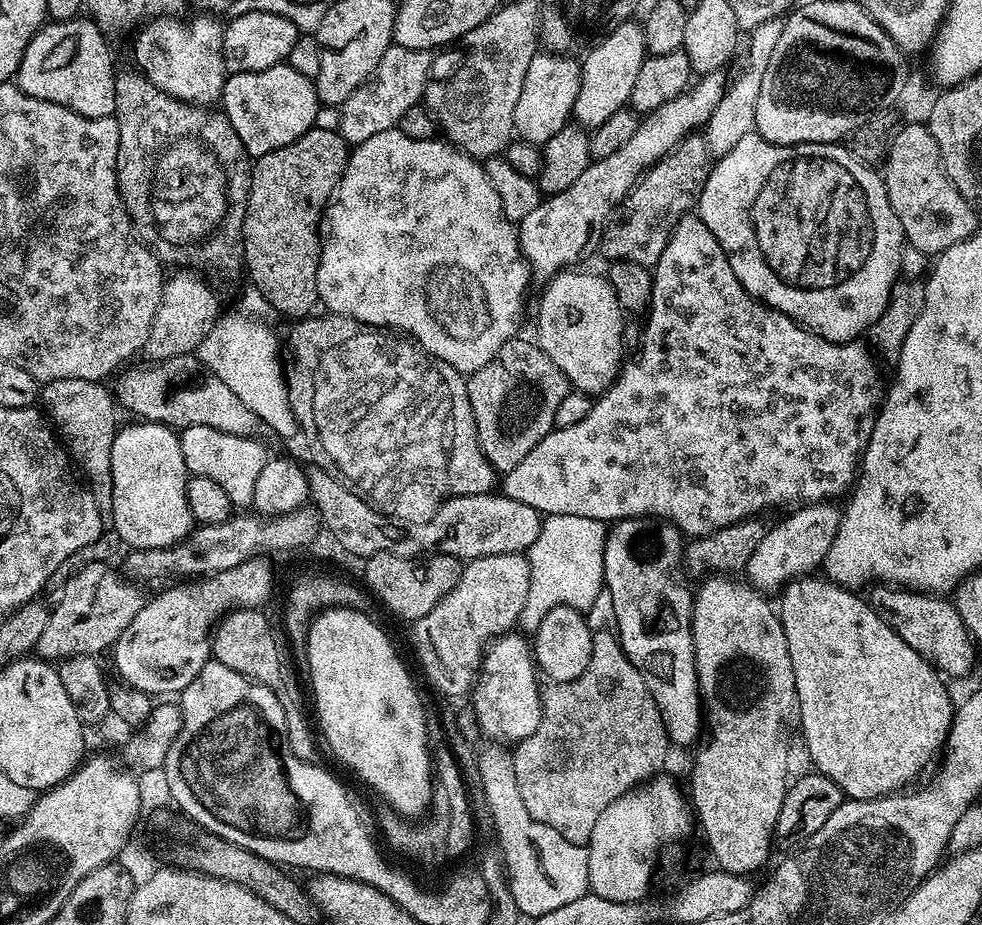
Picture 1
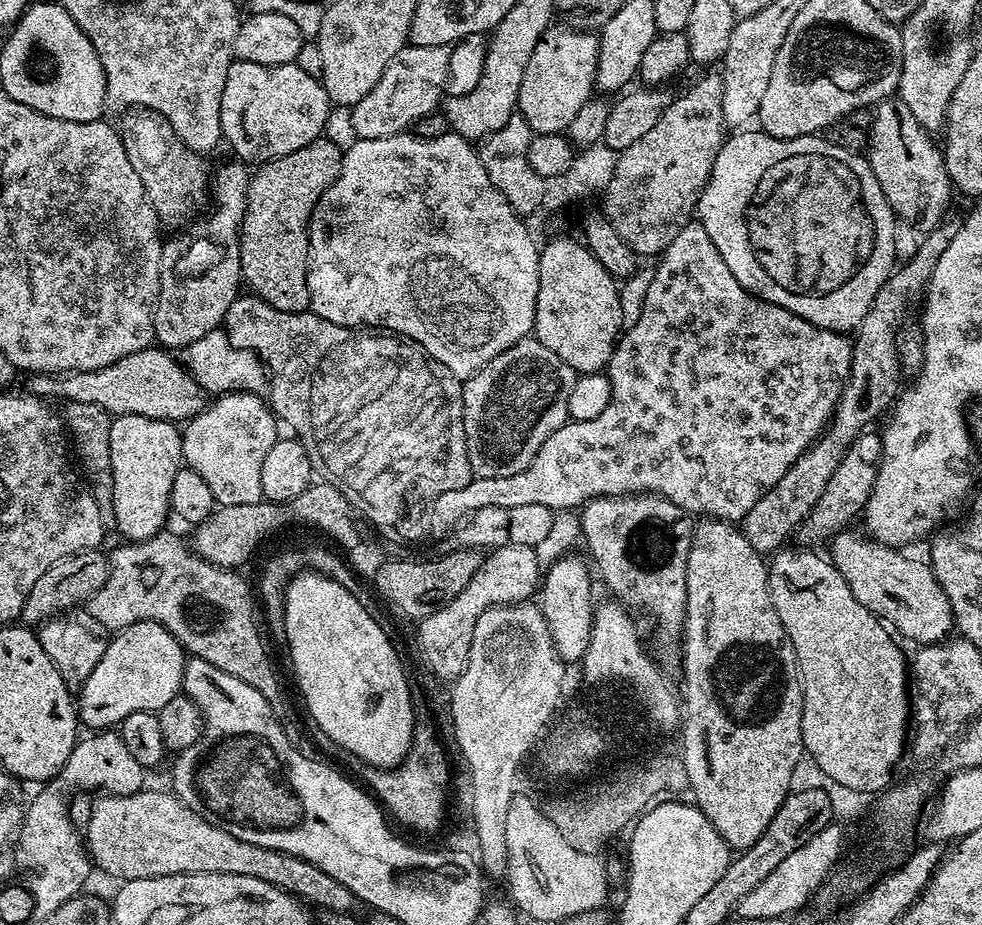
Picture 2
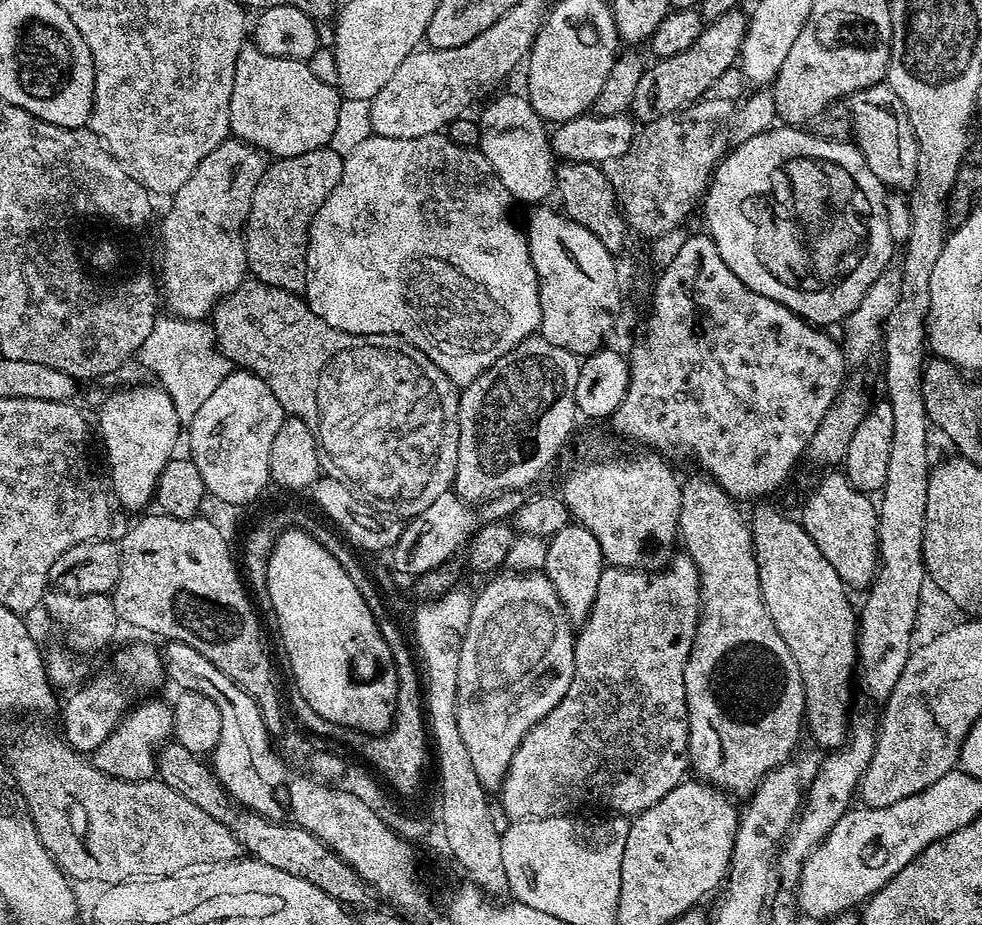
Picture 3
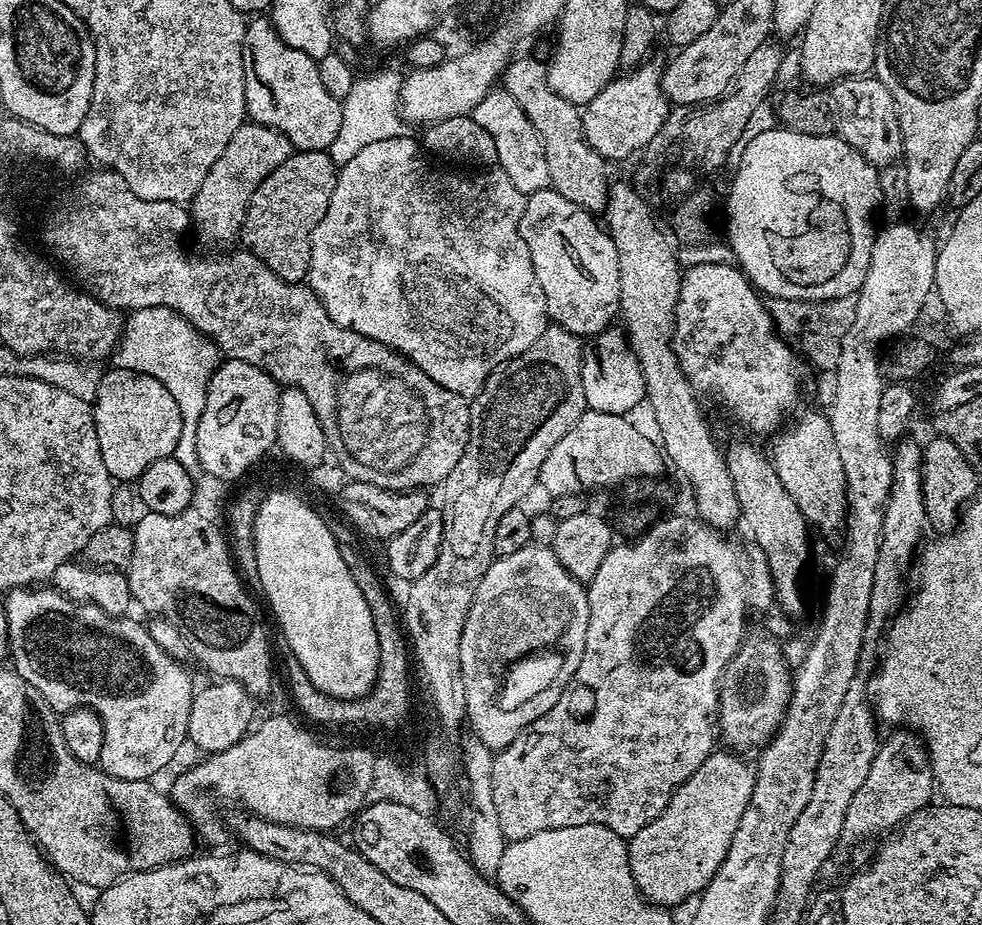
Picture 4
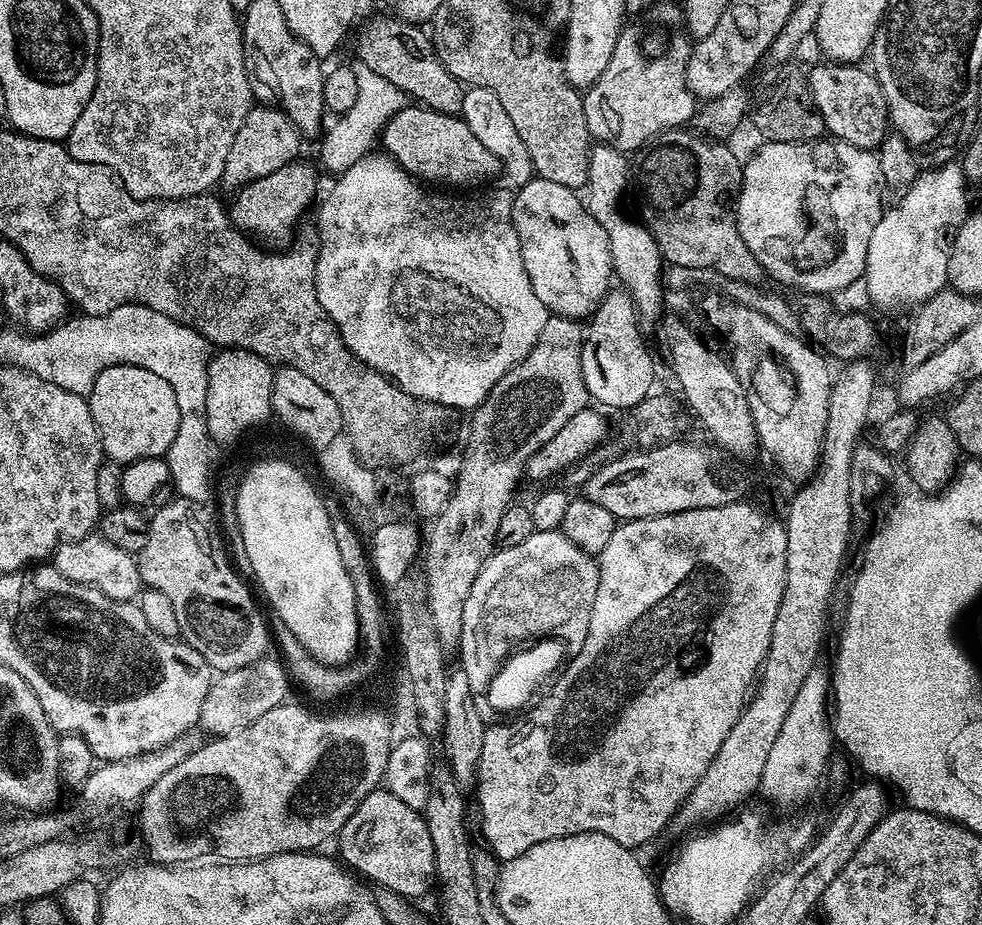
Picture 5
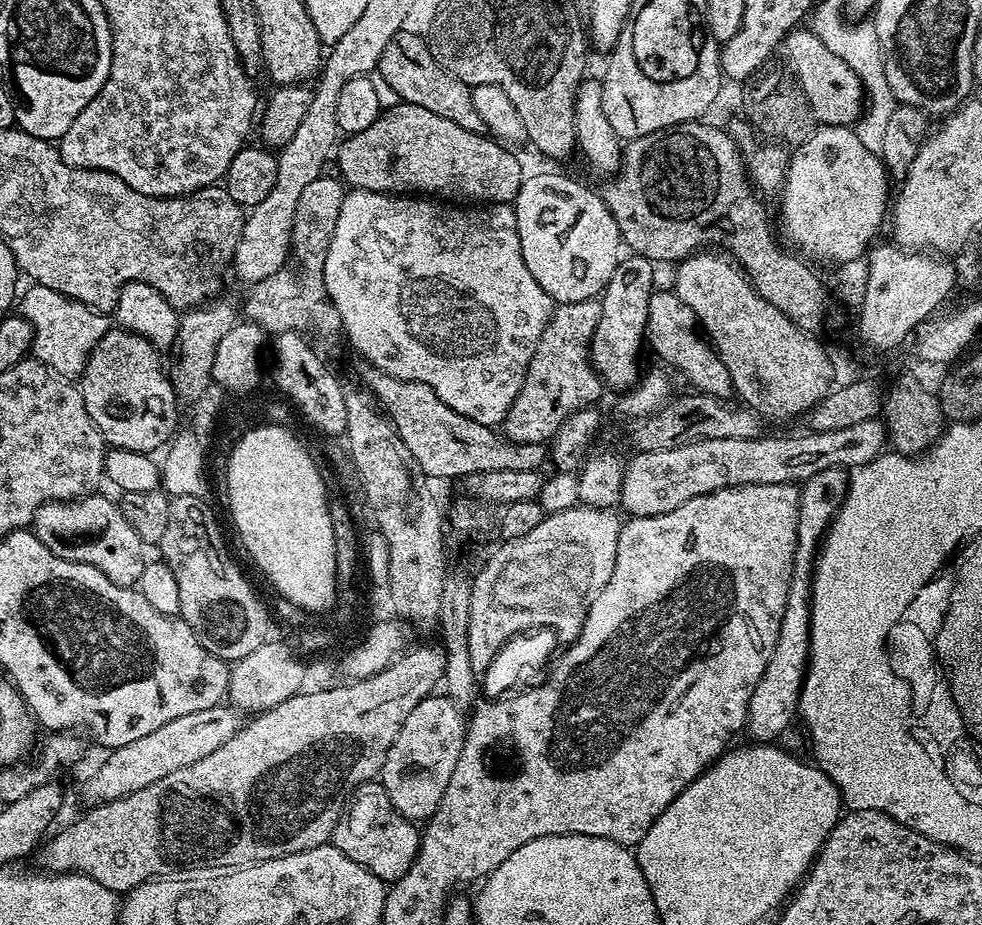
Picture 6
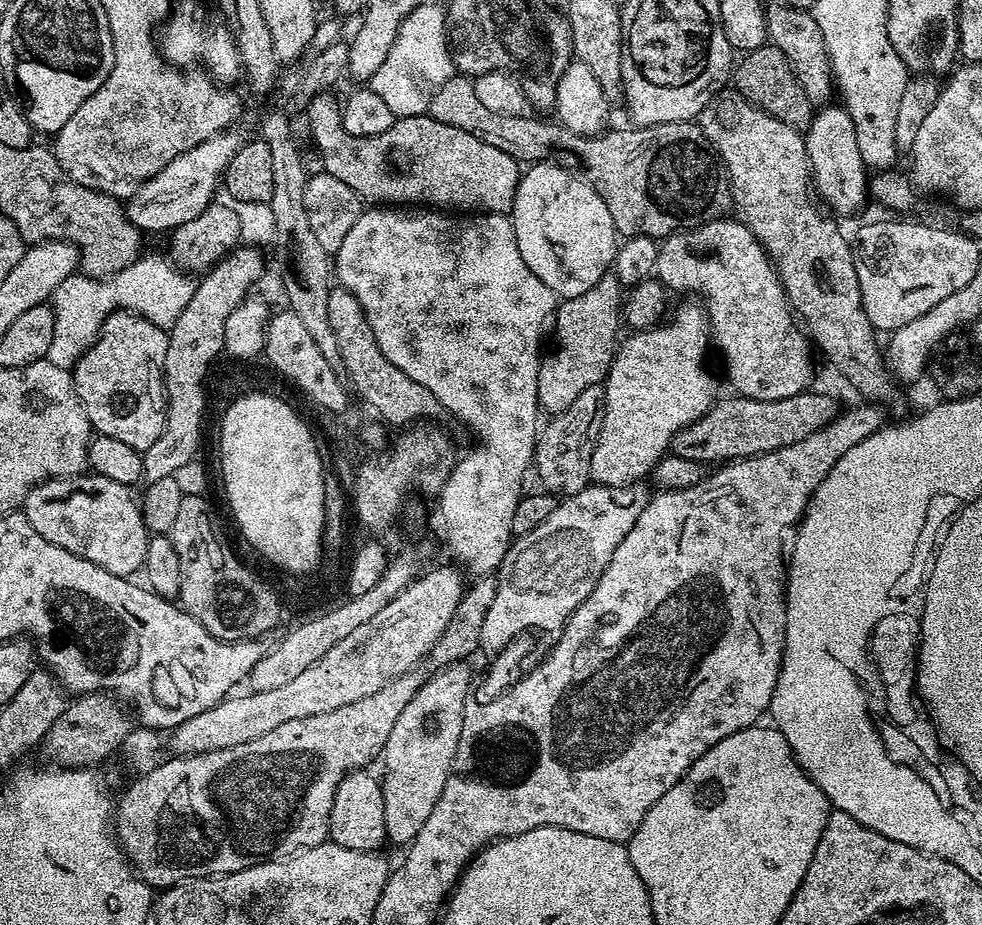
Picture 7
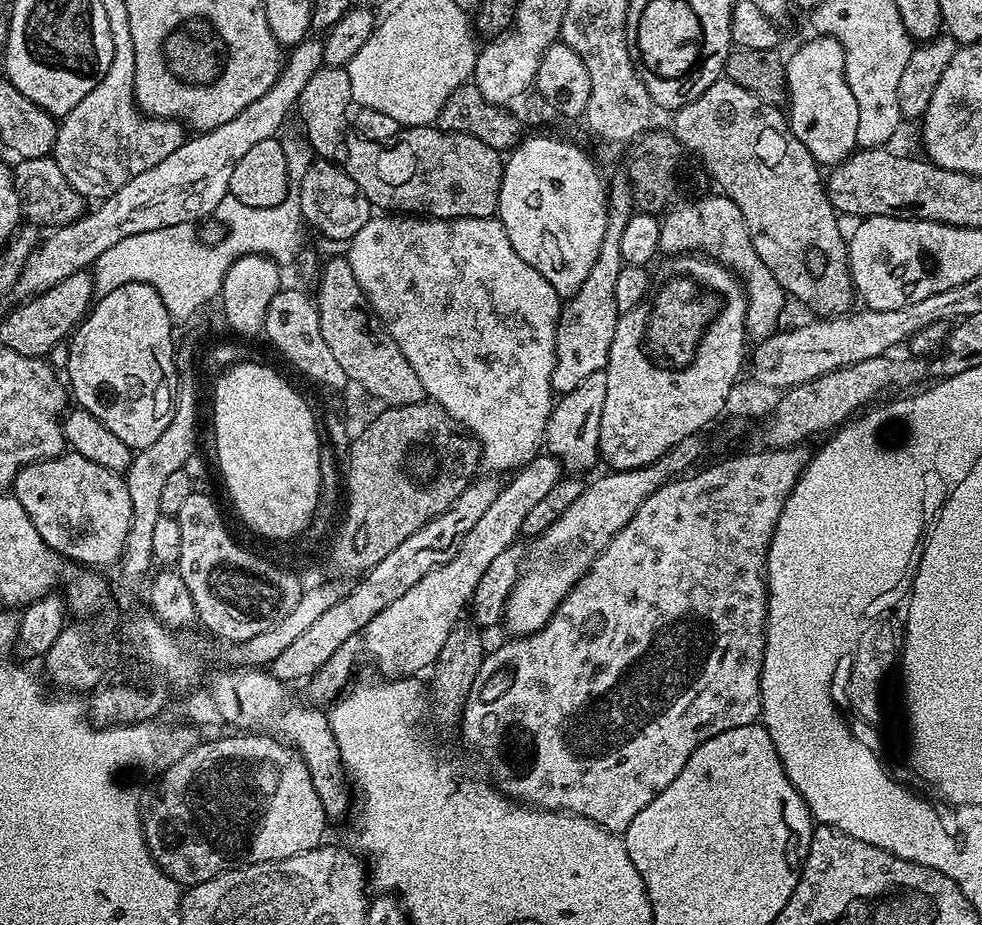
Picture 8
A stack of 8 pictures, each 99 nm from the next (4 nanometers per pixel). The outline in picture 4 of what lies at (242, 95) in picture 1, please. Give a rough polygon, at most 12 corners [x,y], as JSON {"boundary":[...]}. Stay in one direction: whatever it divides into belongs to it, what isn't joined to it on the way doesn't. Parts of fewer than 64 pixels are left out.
{"boundary":[[271,19],[244,30],[246,116],[298,152],[338,138],[341,101]]}

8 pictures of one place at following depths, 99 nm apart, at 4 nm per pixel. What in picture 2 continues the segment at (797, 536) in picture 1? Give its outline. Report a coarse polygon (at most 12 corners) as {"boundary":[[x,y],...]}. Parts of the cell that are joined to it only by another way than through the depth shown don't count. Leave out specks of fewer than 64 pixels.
{"boundary":[[883,439],[848,445],[799,526],[816,546],[851,525],[874,490]]}

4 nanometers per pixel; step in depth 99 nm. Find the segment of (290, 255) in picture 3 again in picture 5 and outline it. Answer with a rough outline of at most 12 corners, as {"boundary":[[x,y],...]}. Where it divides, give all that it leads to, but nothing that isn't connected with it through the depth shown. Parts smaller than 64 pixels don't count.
{"boundary":[[293,162],[230,204],[252,238],[288,242],[316,196],[317,165]]}

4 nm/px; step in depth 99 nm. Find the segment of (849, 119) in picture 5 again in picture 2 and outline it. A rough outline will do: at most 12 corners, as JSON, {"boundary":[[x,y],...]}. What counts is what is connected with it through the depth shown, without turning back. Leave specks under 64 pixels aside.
{"boundary":[[898,98],[875,105],[866,159],[924,234],[954,193],[935,139]]}

